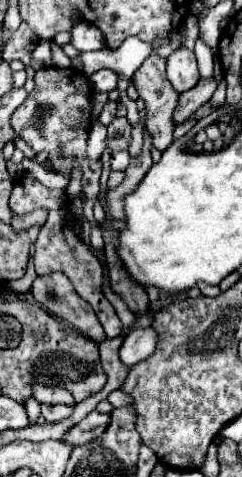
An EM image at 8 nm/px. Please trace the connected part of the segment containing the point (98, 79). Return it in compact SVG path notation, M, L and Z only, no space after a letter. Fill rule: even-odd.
M98 70L90 76L90 86L94 92L112 92L116 88L116 74L112 70Z

